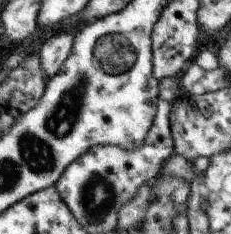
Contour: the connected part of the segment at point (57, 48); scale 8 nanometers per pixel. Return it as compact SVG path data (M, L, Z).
M59 32L42 43L38 55L40 66L46 73L46 79L49 79L61 67L71 51L73 40L74 35L71 32Z

